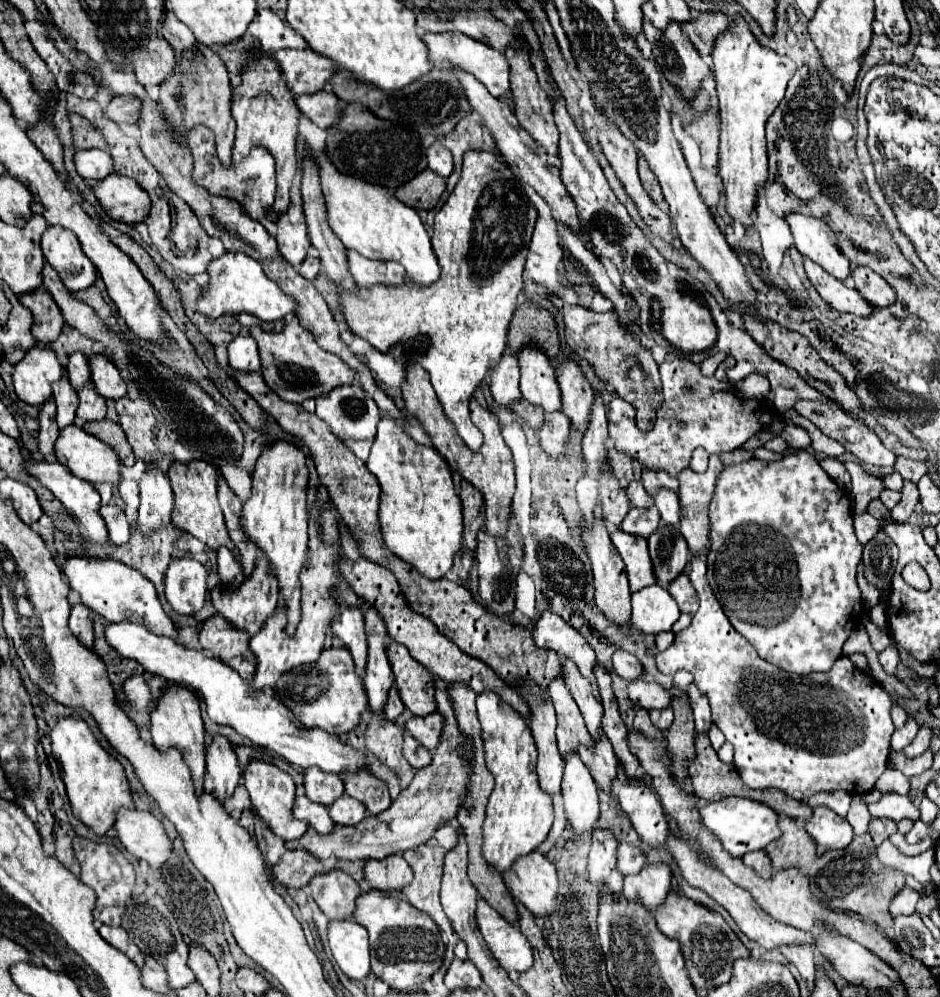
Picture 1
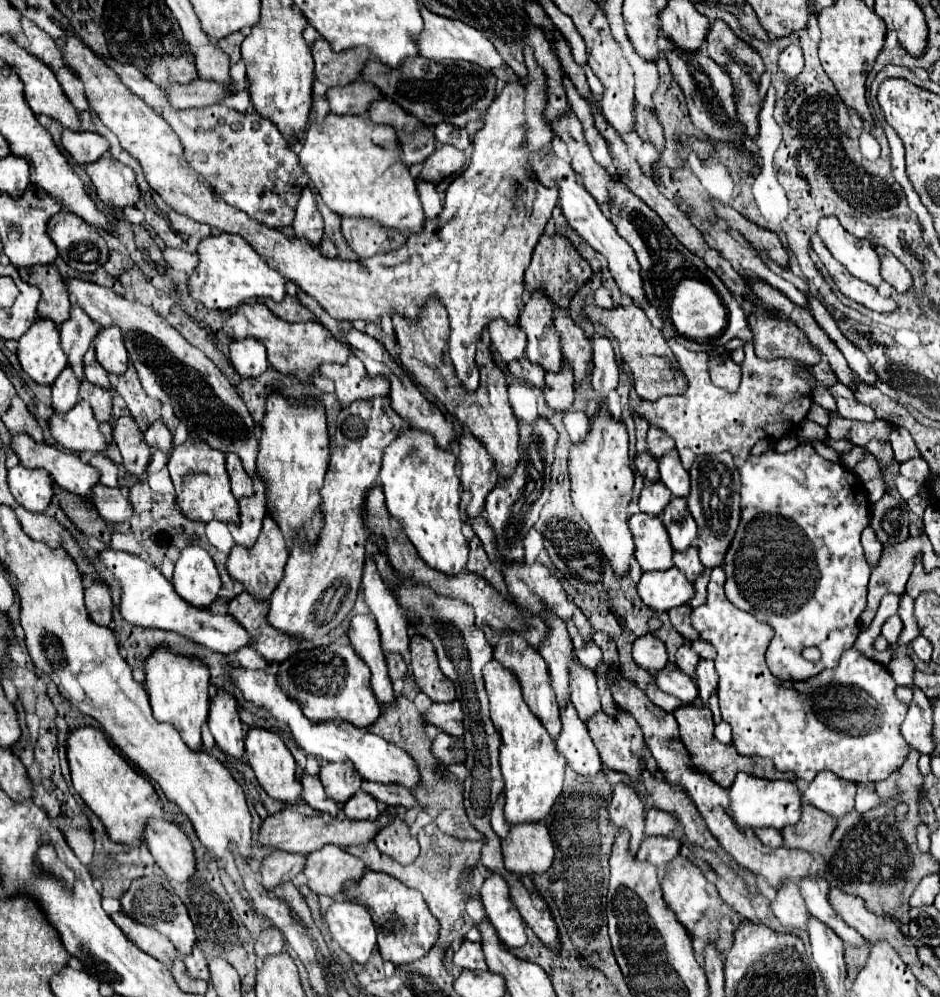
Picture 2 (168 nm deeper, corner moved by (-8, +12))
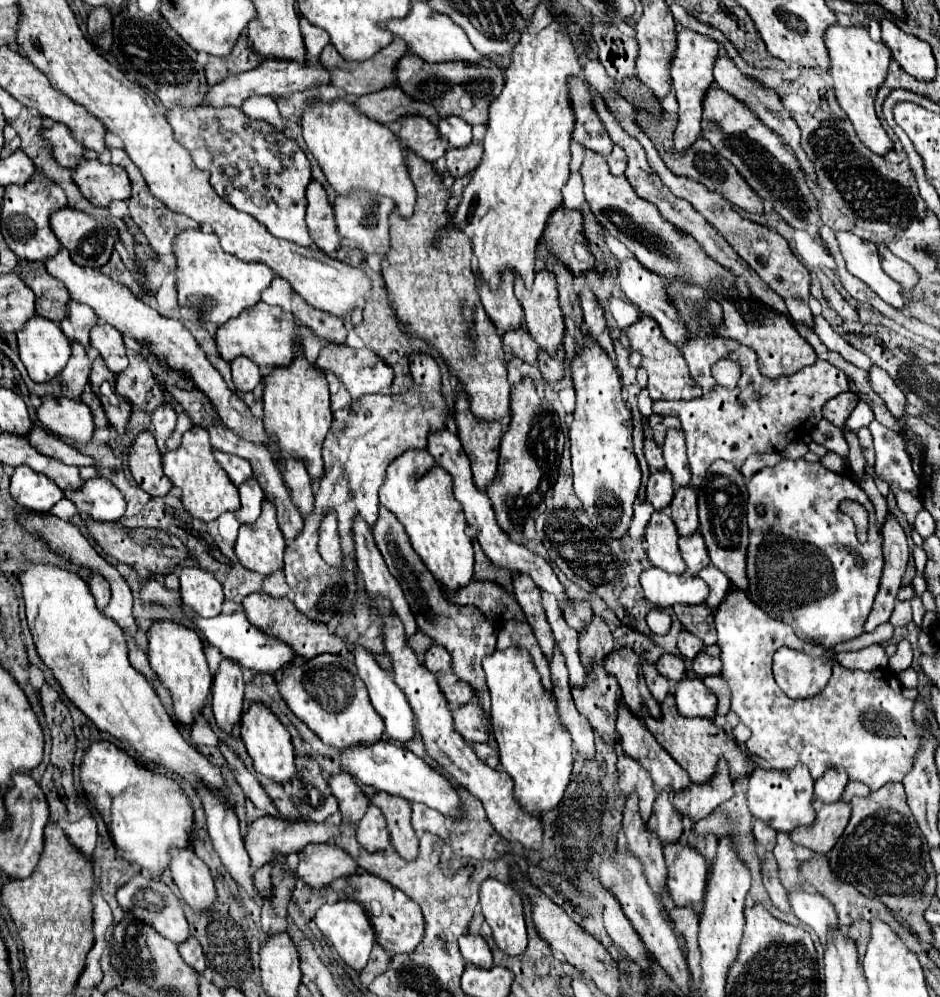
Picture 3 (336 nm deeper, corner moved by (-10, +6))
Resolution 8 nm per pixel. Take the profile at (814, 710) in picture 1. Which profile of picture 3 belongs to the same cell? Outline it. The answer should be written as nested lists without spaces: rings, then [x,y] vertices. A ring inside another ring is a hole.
[[[730,589],[716,609],[716,631],[722,649],[722,675],[732,691],[732,711],[752,731],[746,741],[750,755],[784,771],[796,763],[804,763],[812,779],[818,779],[828,765],[838,765],[870,789],[880,789],[890,781],[902,781],[912,769],[920,743],[920,725],[912,719],[914,701],[902,697],[902,685],[888,669],[870,673],[860,669],[850,671],[836,662],[822,693],[792,701],[774,683],[772,655],[776,649],[786,646],[812,657],[832,657],[831,653],[820,645],[798,639],[790,625],[760,611],[738,589]]]

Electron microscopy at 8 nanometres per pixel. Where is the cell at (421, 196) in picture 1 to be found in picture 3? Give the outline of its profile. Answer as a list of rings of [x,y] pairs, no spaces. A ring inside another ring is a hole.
[[[472,141],[468,147],[460,149],[448,149],[446,151],[446,161],[448,161],[448,173],[452,177],[464,177],[472,173],[482,159],[482,143]]]

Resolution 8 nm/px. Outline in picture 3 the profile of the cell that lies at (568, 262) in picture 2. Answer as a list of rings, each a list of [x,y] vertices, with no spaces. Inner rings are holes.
[[[560,205],[548,221],[544,241],[552,257],[564,261],[574,275],[582,275],[594,267],[594,255],[590,253],[588,239],[584,237],[582,211]]]

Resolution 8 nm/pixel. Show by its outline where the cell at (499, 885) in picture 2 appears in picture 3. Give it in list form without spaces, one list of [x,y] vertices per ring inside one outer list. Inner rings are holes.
[[[484,879],[480,905],[496,945],[506,955],[520,955],[526,949],[526,923],[518,891],[498,879]]]

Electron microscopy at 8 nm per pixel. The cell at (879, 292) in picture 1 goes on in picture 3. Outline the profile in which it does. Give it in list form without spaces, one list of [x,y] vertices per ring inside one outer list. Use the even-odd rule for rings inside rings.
[[[880,245],[880,261],[882,261],[882,269],[888,271],[888,275],[892,279],[896,279],[904,291],[910,291],[916,283],[918,283],[918,273],[914,271],[914,267],[906,261],[902,261],[900,257],[896,257],[886,245]]]

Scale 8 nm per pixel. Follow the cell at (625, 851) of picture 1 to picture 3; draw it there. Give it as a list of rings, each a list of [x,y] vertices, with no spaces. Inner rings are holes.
[[[720,759],[720,763],[716,765],[716,775],[708,779],[708,783],[690,783],[688,791],[680,791],[680,795],[674,793],[672,803],[682,815],[690,817],[690,821],[696,823],[708,817],[718,805],[722,805],[730,797],[734,797],[734,783],[728,775],[728,763]]]

